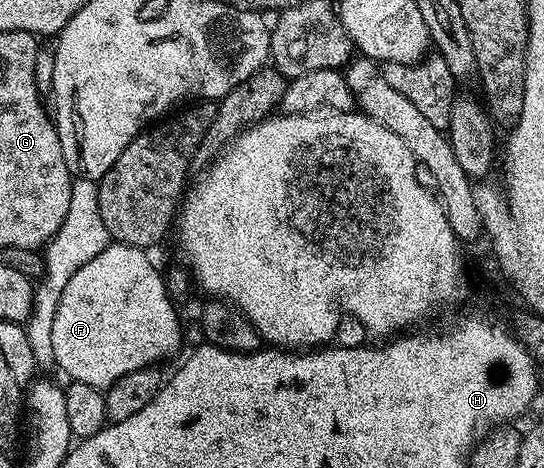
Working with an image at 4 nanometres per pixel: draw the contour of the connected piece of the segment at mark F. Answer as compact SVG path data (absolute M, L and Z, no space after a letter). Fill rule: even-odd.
M110 242L99 257L91 257L91 261L67 281L67 289L63 289L63 297L59 297L59 309L55 309L51 346L55 348L57 367L65 370L70 380L104 389L127 373L160 364L160 359L167 358L180 345L181 319L173 308L166 276L161 276L145 255L148 254L142 248Z

